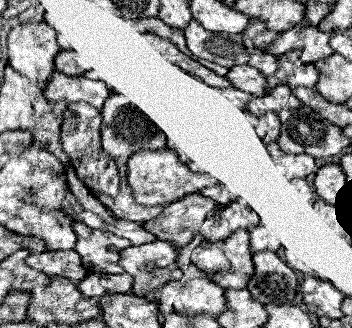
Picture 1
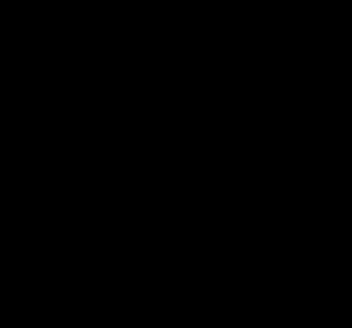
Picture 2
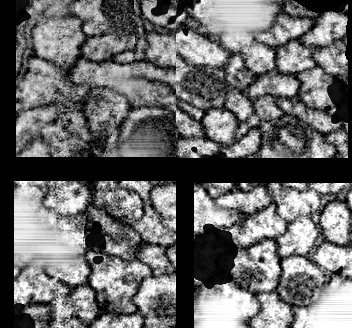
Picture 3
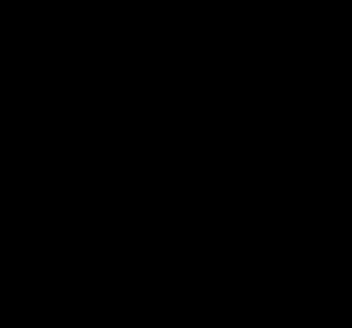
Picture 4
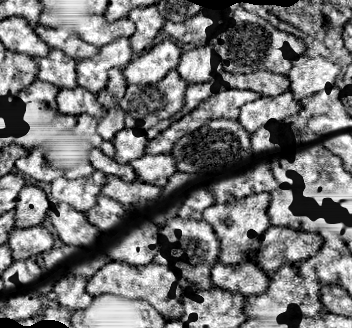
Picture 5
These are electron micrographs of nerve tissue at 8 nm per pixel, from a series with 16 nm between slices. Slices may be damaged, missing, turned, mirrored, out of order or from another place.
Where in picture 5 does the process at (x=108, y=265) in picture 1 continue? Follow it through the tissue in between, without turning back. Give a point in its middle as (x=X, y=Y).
(x=240, y=225)

